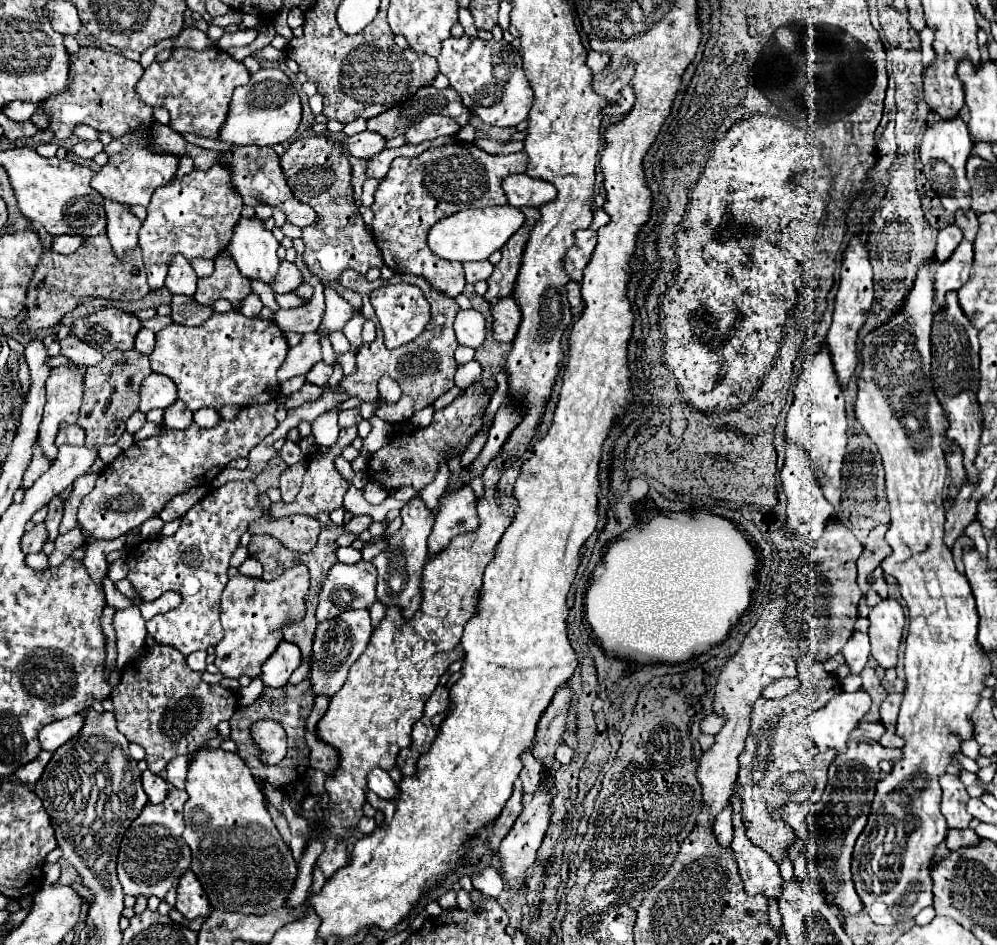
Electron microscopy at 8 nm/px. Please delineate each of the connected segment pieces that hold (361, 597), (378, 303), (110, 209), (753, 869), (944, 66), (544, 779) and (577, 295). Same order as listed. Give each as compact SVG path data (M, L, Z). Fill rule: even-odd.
M361 560L353 566L335 564L323 580L317 620L325 622L353 608L369 608L377 600L375 578L377 570L371 562Z
M395 284L395 286L381 286L371 292L371 304L375 308L375 314L379 318L379 324L385 334L385 346L397 348L401 344L407 344L415 340L427 326L431 312L429 304L423 296L423 292L417 286L411 284Z
M105 200L107 212L107 236L115 254L121 258L127 250L137 246L137 232L141 228L141 220L131 212L129 206Z
M737 796L731 798L733 806L733 844L739 874L745 884L745 892L751 896L763 894L767 900L779 900L783 890L783 880L779 874L779 866L771 862L771 856L759 850L743 830L741 820L741 800Z
M947 58L947 62L933 62L923 72L923 80L925 80L925 102L931 106L931 110L935 114L939 114L943 120L957 118L965 104L963 102L963 86L957 76L957 62L953 58Z
M553 770L541 772L541 784L537 788L537 792L523 800L523 814L517 818L515 826L511 828L511 834L507 834L507 838L503 838L501 846L499 846L499 854L501 854L501 874L503 878L513 886L513 890L517 890L521 886L521 882L525 882L525 876L531 874L531 866L535 862L535 854L541 846L541 840L547 832L549 826L549 818L553 814L551 810L551 800L555 796L555 778L553 778Z
M567 282L567 300L569 300L569 304L571 304L571 308L575 310L575 308L579 308L581 304L583 304L583 300L581 300L581 284L577 284L577 282Z

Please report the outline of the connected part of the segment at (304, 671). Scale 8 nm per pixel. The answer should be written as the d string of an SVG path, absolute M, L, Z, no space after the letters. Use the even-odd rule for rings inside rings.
M311 659L303 660L301 662L301 666L291 674L291 678L289 678L289 682L291 684L297 684L297 682L301 682L301 680L305 680L307 676L309 676L311 667Z

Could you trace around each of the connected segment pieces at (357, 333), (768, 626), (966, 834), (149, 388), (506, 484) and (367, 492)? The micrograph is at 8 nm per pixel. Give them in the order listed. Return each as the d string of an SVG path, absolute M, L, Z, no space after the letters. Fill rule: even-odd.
M357 312L357 314L345 324L345 328L343 328L347 340L351 342L351 350L353 350L353 352L357 352L357 350L363 346L363 338L361 338L361 326L363 326L363 322L365 322L365 318Z
M827 522L825 532L823 532L823 538L821 538L819 542L803 542L803 538L783 538L783 530L777 530L777 532L773 534L773 540L775 540L775 546L777 546L777 550L779 550L781 564L779 564L779 570L777 570L777 574L775 574L775 578L773 578L773 582L771 582L771 596L769 596L771 600L769 600L769 604L765 606L765 610L763 610L761 618L757 620L757 624L747 632L747 636L745 636L741 648L739 648L739 652L723 666L723 670L721 670L721 674L719 674L719 678L717 678L715 700L713 700L713 712L719 714L719 716L723 716L723 718L725 718L725 724L723 724L721 732L715 734L715 744L713 744L709 750L705 750L705 752L701 754L701 760L699 760L699 766L697 766L697 780L699 780L701 790L703 790L703 804L705 804L707 812L709 812L709 826L715 824L717 814L729 804L731 786L735 786L735 782L737 782L735 774L739 772L739 754L745 750L745 738L747 738L747 734L749 734L751 706L753 706L753 702L755 702L757 698L761 698L761 690L763 690L767 684L771 684L771 682L775 682L775 680L779 680L779 678L795 676L795 674L797 674L797 670L795 670L795 654L799 654L799 650L811 650L811 652L815 652L815 654L819 656L821 662L825 662L827 658L831 658L831 656L835 656L837 652L841 652L841 648L845 646L845 642L851 638L851 634L853 634L853 622L857 620L857 602L859 602L859 598L861 598L861 590L859 590L859 586L857 586L857 580L855 580L855 562L857 562L857 558L859 558L859 554L861 554L861 550L863 550L863 546L859 544L859 540L855 538L855 534L853 534L845 524L841 524L841 522Z
M949 830L947 834L947 848L953 852L953 850L959 850L959 848L965 848L965 846L973 846L981 840L981 836L977 836L973 830Z
M153 372L141 382L139 398L139 410L143 414L147 414L153 408L167 408L177 400L177 386L171 378Z
M515 462L515 468L511 466L511 468L501 476L499 486L501 486L501 492L503 492L505 496L509 496L509 494L513 492L513 482L515 482L515 478L519 476L519 468L521 468L521 462Z
M371 480L371 482L363 488L363 496L365 496L371 504L381 504L381 502L389 496L389 492L387 492L383 486L379 486L377 482Z

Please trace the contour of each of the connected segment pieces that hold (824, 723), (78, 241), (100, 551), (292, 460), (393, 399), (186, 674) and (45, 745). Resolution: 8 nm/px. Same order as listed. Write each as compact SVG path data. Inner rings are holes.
M841 692L825 708L815 712L809 724L811 738L821 752L835 750L843 754L847 750L849 734L859 726L861 718L867 714L871 698L867 692Z
M57 236L53 238L51 250L59 254L73 254L81 244L83 244L83 238L79 236Z
M119 536L119 538L113 538L113 540L95 540L95 538L87 538L87 544L83 546L85 548L85 558L83 558L83 564L87 566L87 572L91 574L91 578L95 582L101 584L103 576L107 576L107 562L105 562L105 556L113 550L119 550L123 548L127 542L127 536Z
M287 440L285 442L285 446L281 448L281 458L289 464L289 466L293 466L293 464L297 464L297 462L303 462L305 460L305 456L303 456L303 452L301 452L301 448L295 444L295 442L291 442L291 440Z
M383 376L378 382L378 391L382 402L396 403L402 394L401 388L395 380L389 376Z
M147 636L147 652L125 664L121 670L121 680L111 692L111 700L115 704L115 718L119 732L145 748L147 764L153 774L159 774L167 768L167 764L179 754L191 754L201 748L207 740L217 736L217 724L221 720L229 720L237 708L237 694L223 688L221 684L207 684L201 680L201 672L193 672L185 664L185 656L179 654L173 646L157 644L151 636Z
M75 714L63 720L57 720L53 724L43 726L43 730L39 732L39 742L43 750L55 752L59 746L63 746L67 740L71 740L75 734L79 734L79 730L83 728L83 716Z

